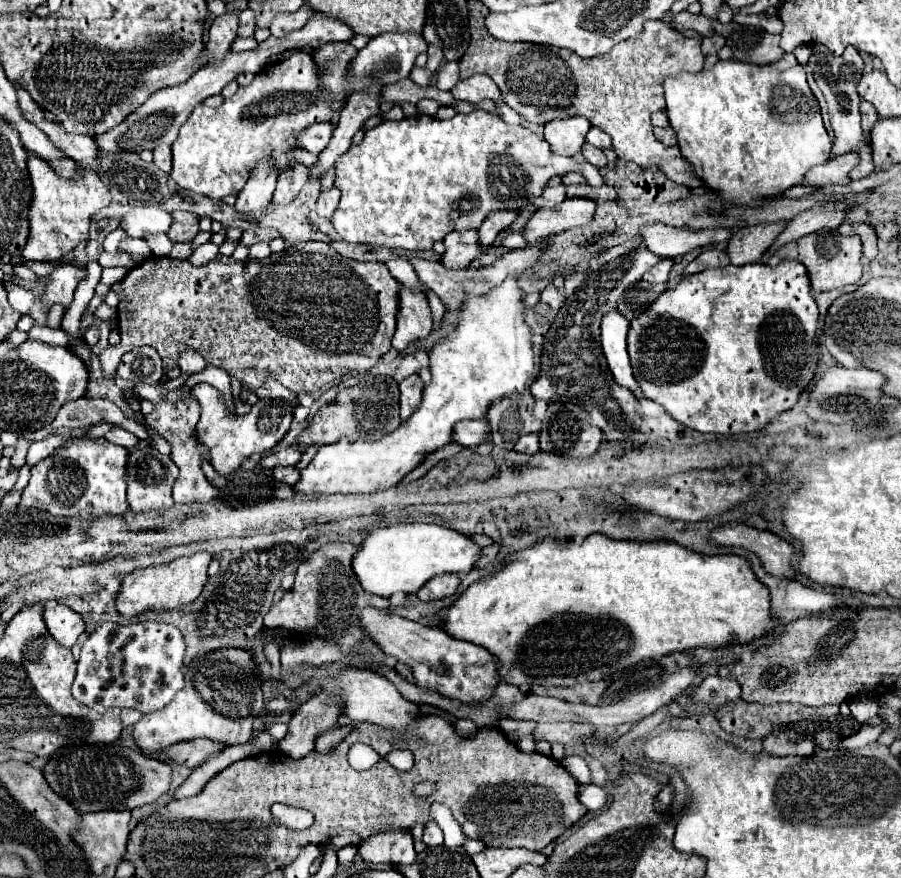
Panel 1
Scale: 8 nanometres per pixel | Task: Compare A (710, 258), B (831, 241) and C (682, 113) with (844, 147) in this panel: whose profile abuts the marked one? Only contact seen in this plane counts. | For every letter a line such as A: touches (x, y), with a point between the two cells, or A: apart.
A: apart
B: apart
C: touches (831, 147)

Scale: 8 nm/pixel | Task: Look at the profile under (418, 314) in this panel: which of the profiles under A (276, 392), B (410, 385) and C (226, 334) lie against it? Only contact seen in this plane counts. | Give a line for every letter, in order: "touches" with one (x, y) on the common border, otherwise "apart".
A: apart
B: apart
C: touches (396, 315)

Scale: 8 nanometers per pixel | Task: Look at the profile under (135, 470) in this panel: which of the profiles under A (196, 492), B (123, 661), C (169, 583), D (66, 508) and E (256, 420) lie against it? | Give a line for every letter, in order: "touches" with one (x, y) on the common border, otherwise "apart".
A: touches (176, 479)
B: apart
C: apart
D: touches (126, 482)
E: apart

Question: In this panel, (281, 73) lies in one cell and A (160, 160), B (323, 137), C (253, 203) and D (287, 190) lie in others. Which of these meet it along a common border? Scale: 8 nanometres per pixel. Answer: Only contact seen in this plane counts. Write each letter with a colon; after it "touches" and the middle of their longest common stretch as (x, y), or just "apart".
A: touches (172, 158)
B: touches (305, 129)
C: touches (255, 168)
D: touches (287, 168)

